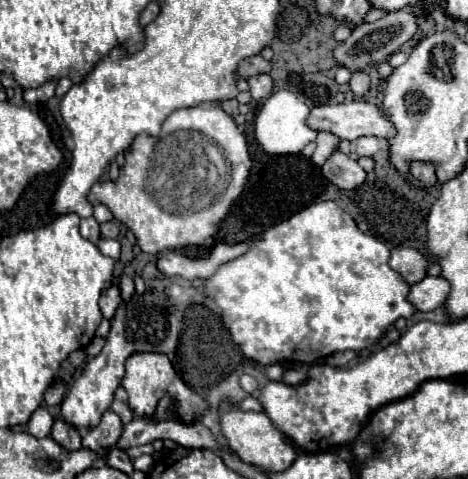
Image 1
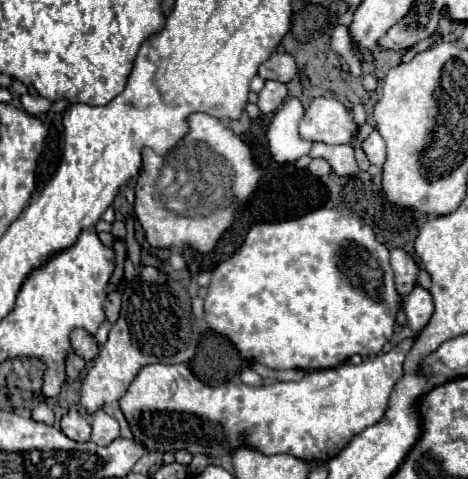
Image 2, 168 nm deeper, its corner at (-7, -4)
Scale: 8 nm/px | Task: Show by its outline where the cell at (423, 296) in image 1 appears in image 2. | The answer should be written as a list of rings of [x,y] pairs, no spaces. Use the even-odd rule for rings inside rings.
[[[416,286],[406,298],[404,298],[404,314],[406,314],[406,324],[414,330],[420,332],[428,320],[432,318],[434,312],[434,304],[432,304],[432,296],[426,288]]]

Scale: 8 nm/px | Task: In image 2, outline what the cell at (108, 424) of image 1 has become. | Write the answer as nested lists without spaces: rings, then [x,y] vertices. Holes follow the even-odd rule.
[[[102,410],[92,414],[92,438],[90,440],[94,444],[108,446],[118,436],[120,436],[120,428],[118,428],[118,422],[112,416],[104,414]]]

